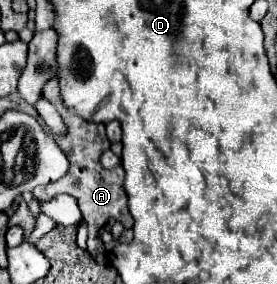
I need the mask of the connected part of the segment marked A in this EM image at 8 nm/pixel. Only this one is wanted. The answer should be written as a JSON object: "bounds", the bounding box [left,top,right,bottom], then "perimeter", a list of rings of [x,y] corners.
{"bounds":[34,80,134,262],"perimeter":[[[50,80],[46,86],[44,86],[44,94],[42,94],[48,102],[52,102],[56,106],[56,110],[60,112],[60,116],[64,118],[66,126],[68,126],[68,136],[64,138],[56,138],[56,142],[60,144],[60,148],[64,150],[64,154],[68,156],[70,160],[70,170],[64,178],[52,182],[52,184],[46,184],[46,186],[38,186],[34,190],[34,198],[38,200],[52,200],[56,194],[70,194],[78,200],[78,206],[82,210],[82,218],[88,222],[88,250],[90,254],[98,260],[98,262],[108,262],[108,252],[104,250],[104,244],[102,244],[102,238],[98,234],[98,230],[110,220],[118,220],[122,222],[126,228],[132,228],[134,226],[134,220],[130,216],[130,210],[128,210],[128,198],[126,198],[126,192],[122,188],[122,182],[124,182],[124,168],[122,166],[116,166],[112,170],[106,170],[102,168],[100,164],[100,156],[106,148],[110,148],[110,140],[106,138],[106,132],[104,132],[104,124],[102,122],[84,122],[82,116],[70,112],[64,102],[62,102],[62,96],[60,96],[60,86],[58,86],[58,80]]]}

